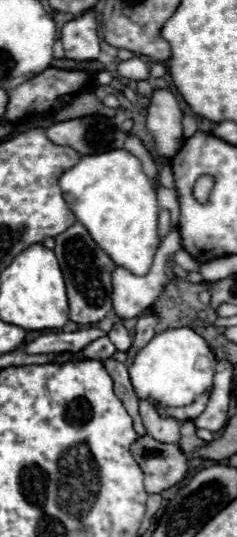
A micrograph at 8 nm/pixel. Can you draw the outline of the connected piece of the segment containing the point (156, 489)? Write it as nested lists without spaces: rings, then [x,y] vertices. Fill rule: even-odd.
[[[140,435],[130,451],[144,473],[146,493],[162,493],[174,487],[188,471],[188,455],[178,445],[158,443],[150,435]]]

